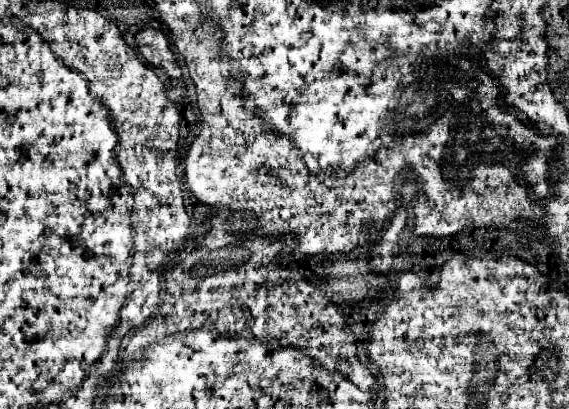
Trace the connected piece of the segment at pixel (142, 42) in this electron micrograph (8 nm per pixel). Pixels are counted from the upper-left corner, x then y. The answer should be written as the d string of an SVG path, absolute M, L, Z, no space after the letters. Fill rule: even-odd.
M142 28L136 34L136 46L148 64L162 68L164 74L170 78L180 78L180 66L176 62L176 56L170 50L164 32L154 28Z

